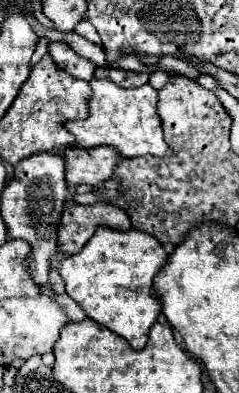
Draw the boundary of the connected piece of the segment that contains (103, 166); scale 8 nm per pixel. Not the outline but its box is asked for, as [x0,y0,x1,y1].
[65,146,123,186]

